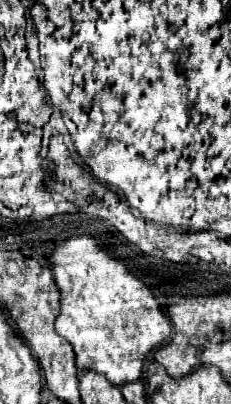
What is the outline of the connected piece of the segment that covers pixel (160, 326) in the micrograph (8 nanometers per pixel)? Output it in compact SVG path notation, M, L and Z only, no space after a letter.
M86 233L58 241L52 255L48 257L48 263L60 291L60 315L56 317L54 327L56 333L72 345L76 353L76 367L104 373L114 385L140 379L146 355L158 345L166 343L172 335L170 321L162 313L162 307L150 289L140 279L136 279L118 259L110 257L104 247L96 245L96 239Z

